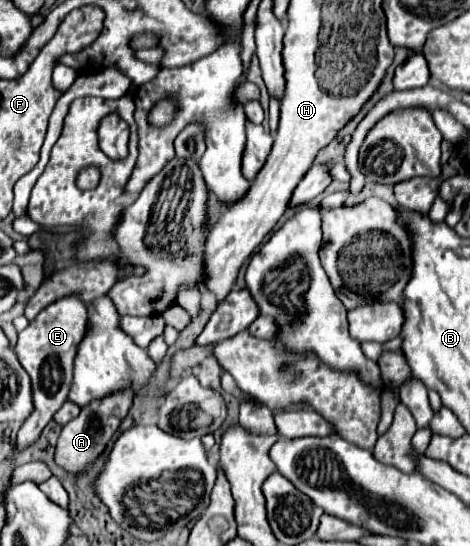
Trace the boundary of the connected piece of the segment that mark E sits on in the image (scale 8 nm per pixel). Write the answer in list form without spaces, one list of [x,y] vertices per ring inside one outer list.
[[[67,297],[61,301],[51,303],[45,307],[31,323],[27,329],[19,333],[19,343],[17,343],[17,357],[27,375],[31,377],[31,395],[35,401],[35,409],[31,417],[23,421],[17,433],[17,447],[25,449],[29,443],[37,441],[41,435],[43,427],[51,421],[55,411],[65,403],[69,385],[73,379],[73,359],[77,355],[77,347],[83,339],[87,327],[87,307],[77,297]]]

